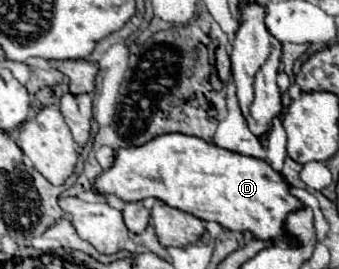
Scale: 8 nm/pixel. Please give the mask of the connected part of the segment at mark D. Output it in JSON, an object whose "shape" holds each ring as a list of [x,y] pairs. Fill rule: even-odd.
{"shape":[[[165,133],[147,141],[141,147],[119,149],[115,155],[115,165],[95,177],[93,189],[99,195],[115,195],[123,201],[143,201],[147,197],[155,197],[203,221],[217,221],[225,229],[251,231],[257,239],[283,239],[285,243],[291,243],[291,237],[283,231],[285,217],[287,213],[303,207],[303,203],[289,193],[287,181],[277,171],[273,171],[269,163],[255,157],[229,153],[227,149],[183,133]]]}

